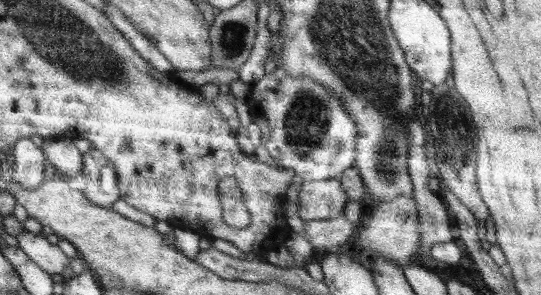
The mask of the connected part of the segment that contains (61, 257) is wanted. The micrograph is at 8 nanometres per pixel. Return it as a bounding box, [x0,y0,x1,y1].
[17,229,75,273]

